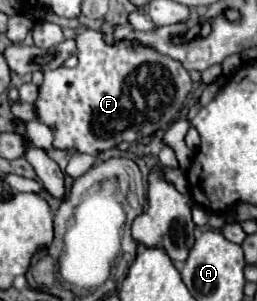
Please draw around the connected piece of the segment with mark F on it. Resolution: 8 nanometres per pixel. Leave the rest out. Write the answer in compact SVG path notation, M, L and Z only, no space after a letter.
M84 30L76 36L78 40L78 64L74 68L56 68L44 72L44 82L40 86L40 96L36 100L36 114L38 118L54 128L54 148L70 150L76 148L84 154L104 152L114 148L120 142L134 142L144 136L154 134L162 126L166 126L184 106L186 96L192 90L192 80L188 70L180 66L180 62L172 58L164 58L154 50L132 46L132 44L118 44L108 46L104 44L98 30Z

